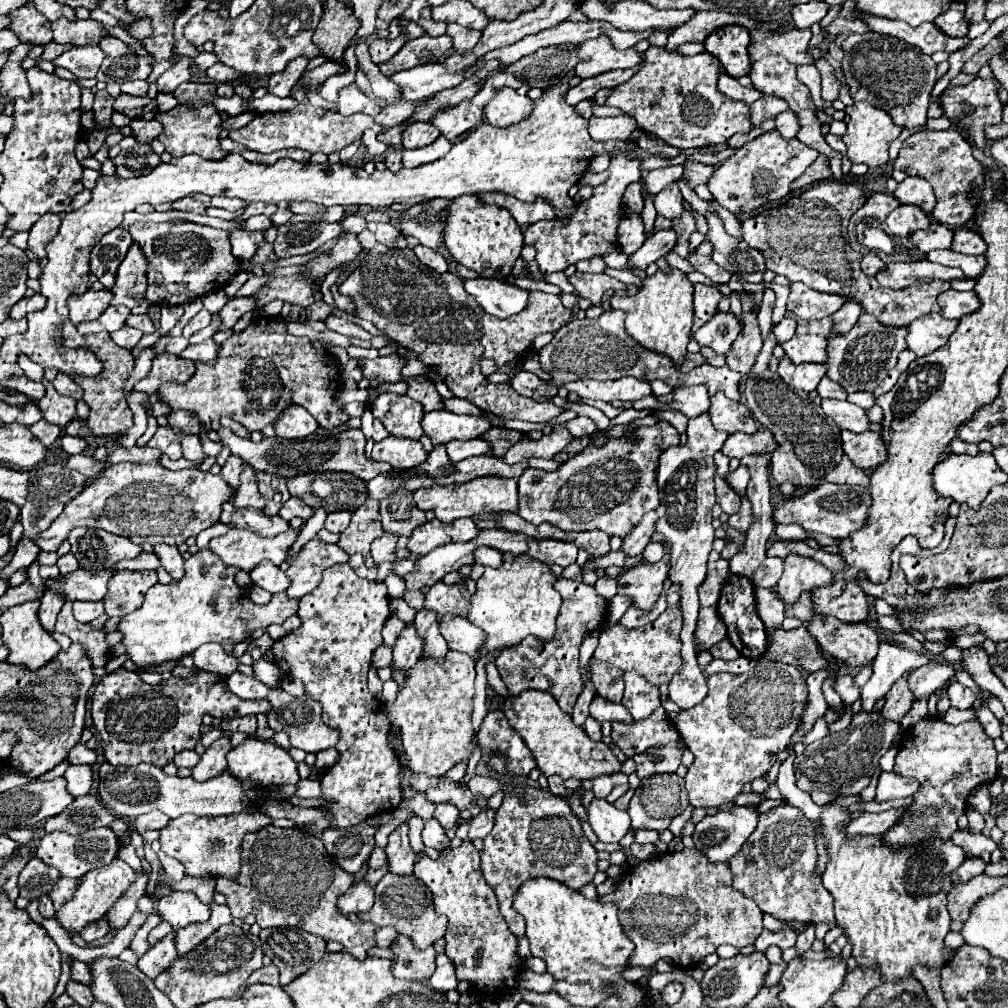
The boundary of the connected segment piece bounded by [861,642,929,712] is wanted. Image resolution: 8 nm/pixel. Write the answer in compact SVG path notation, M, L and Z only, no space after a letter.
M881 642L879 646L879 654L873 662L873 674L869 678L869 682L861 688L861 702L863 702L863 712L875 712L875 706L881 698L885 698L885 694L889 692L889 688L909 670L919 668L923 664L927 664L929 658L925 654L889 644L889 642Z

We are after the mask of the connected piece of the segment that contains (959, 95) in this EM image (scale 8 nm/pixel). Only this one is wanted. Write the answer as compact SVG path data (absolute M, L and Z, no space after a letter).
M975 78L971 84L965 84L965 86L949 86L939 96L939 104L941 104L943 116L947 116L949 120L955 120L955 124L963 130L965 140L971 142L979 150L987 148L985 126L1001 124L1001 108L1003 108L1003 104L995 96L995 90L997 90L995 82L989 82L989 80L983 80L983 78Z

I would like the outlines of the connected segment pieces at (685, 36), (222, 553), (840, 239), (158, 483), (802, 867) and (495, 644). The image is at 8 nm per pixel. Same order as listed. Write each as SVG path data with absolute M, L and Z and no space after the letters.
M697 12L695 18L685 24L685 28L677 28L669 34L669 42L665 46L665 50L675 52L677 46L687 44L687 42L705 42L705 36L709 36L713 30L721 28L721 26L729 26L729 24L737 24L743 26L747 30L755 30L759 28L759 24L747 16L741 14L727 14L727 12Z
M231 528L225 536L213 538L207 548L215 552L223 560L223 564L251 572L263 560L279 566L287 558L287 550L295 540L295 530L287 530L285 534L273 538L261 538L249 530Z
M821 182L817 186L811 186L809 190L801 192L801 200L795 204L781 204L779 208L771 208L765 210L763 214L757 216L749 216L745 220L741 220L741 232L743 232L743 240L757 248L759 252L763 252L767 268L773 270L775 274L785 276L789 282L803 282L815 290L821 292L837 292L849 298L855 298L861 302L863 310L867 314L877 316L883 324L889 326L907 326L911 324L915 318L921 318L925 314L931 312L939 312L939 304L937 304L937 294L943 290L949 290L951 284L943 282L943 280L923 280L919 284L913 284L909 288L901 288L901 290L893 290L893 288L885 288L881 286L875 276L869 276L861 270L861 252L855 252L849 244L847 238L847 224L849 218L865 204L867 196L865 192L855 186L855 184L847 184L847 182Z
M113 464L105 470L101 478L97 478L91 486L87 486L79 496L75 496L71 502L65 504L65 510L59 514L59 518L37 538L37 544L45 552L57 552L59 544L63 544L69 538L69 532L77 526L85 528L101 528L111 534L121 534L129 538L131 542L141 544L141 540L157 546L161 542L165 544L183 544L189 536L197 536L201 530L213 526L219 520L221 504L231 498L233 490L227 486L227 482L221 476L215 476L211 472L201 470L181 470L171 472L161 466L149 466L149 464Z
M777 806L759 816L759 824L745 842L745 848L729 860L733 874L733 888L753 898L757 906L779 918L815 924L833 922L833 896L823 888L821 878L815 876L817 850L813 844L813 824L805 820L795 806Z
M503 554L501 568L485 568L485 574L477 580L477 592L471 596L471 612L467 620L487 632L487 642L477 656L485 656L495 648L515 646L525 636L533 634L541 640L551 640L555 632L555 618L561 606L561 596L555 590L557 576L549 564L537 562L527 554Z

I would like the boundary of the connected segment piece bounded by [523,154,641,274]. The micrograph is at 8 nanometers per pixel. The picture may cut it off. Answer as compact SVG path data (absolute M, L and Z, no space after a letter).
M619 154L611 158L609 164L609 180L593 190L593 196L581 204L577 210L567 218L553 218L553 220L539 220L525 230L525 244L537 248L537 264L543 274L561 272L567 266L595 256L607 256L611 252L621 252L621 244L617 242L617 226L623 216L622 197L625 188L633 182L641 180L640 161L629 160L627 156Z

